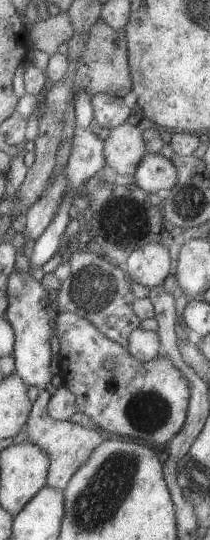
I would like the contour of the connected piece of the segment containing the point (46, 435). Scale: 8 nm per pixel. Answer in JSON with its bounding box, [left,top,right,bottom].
[23,389,104,492]

